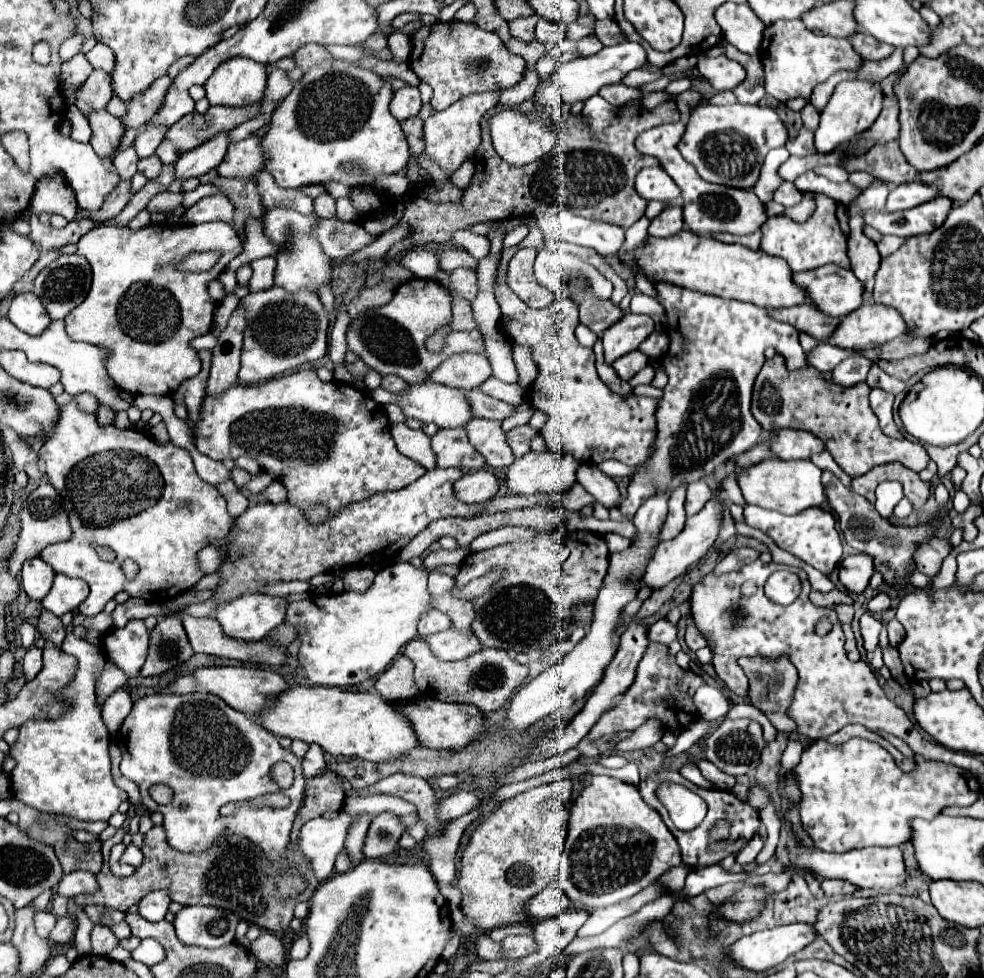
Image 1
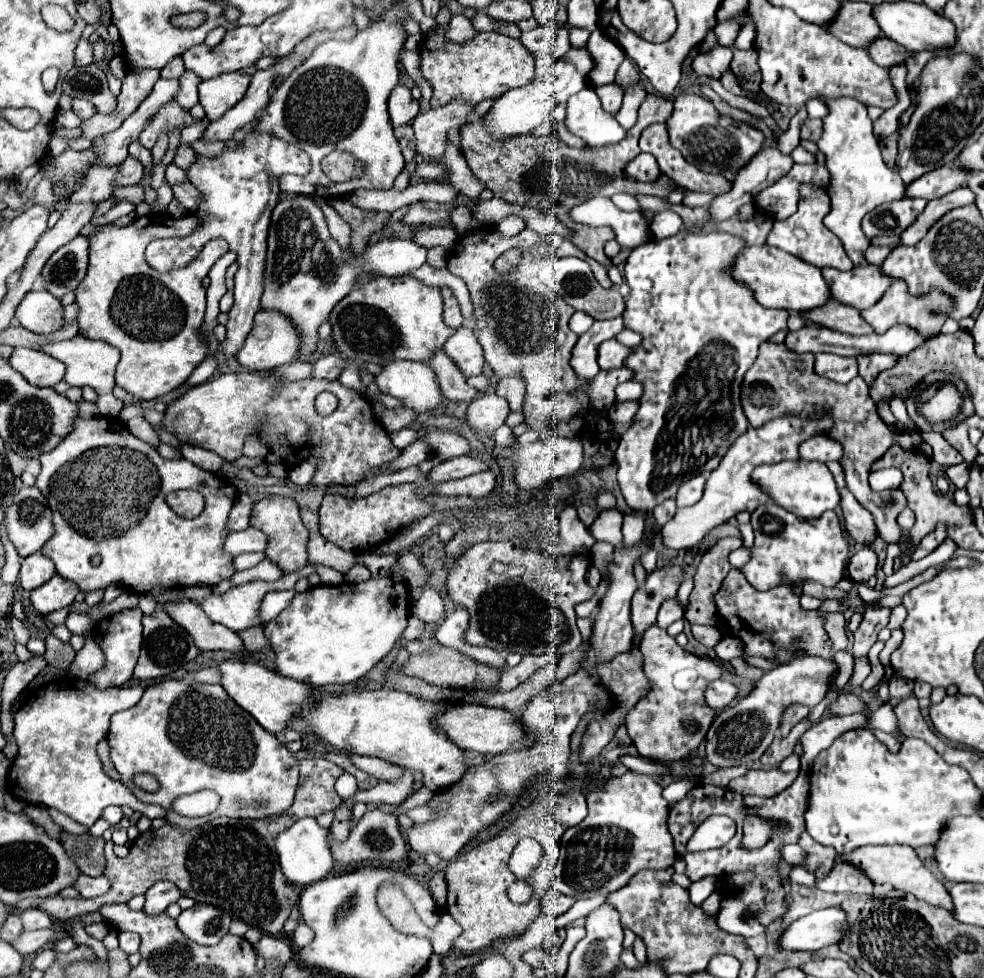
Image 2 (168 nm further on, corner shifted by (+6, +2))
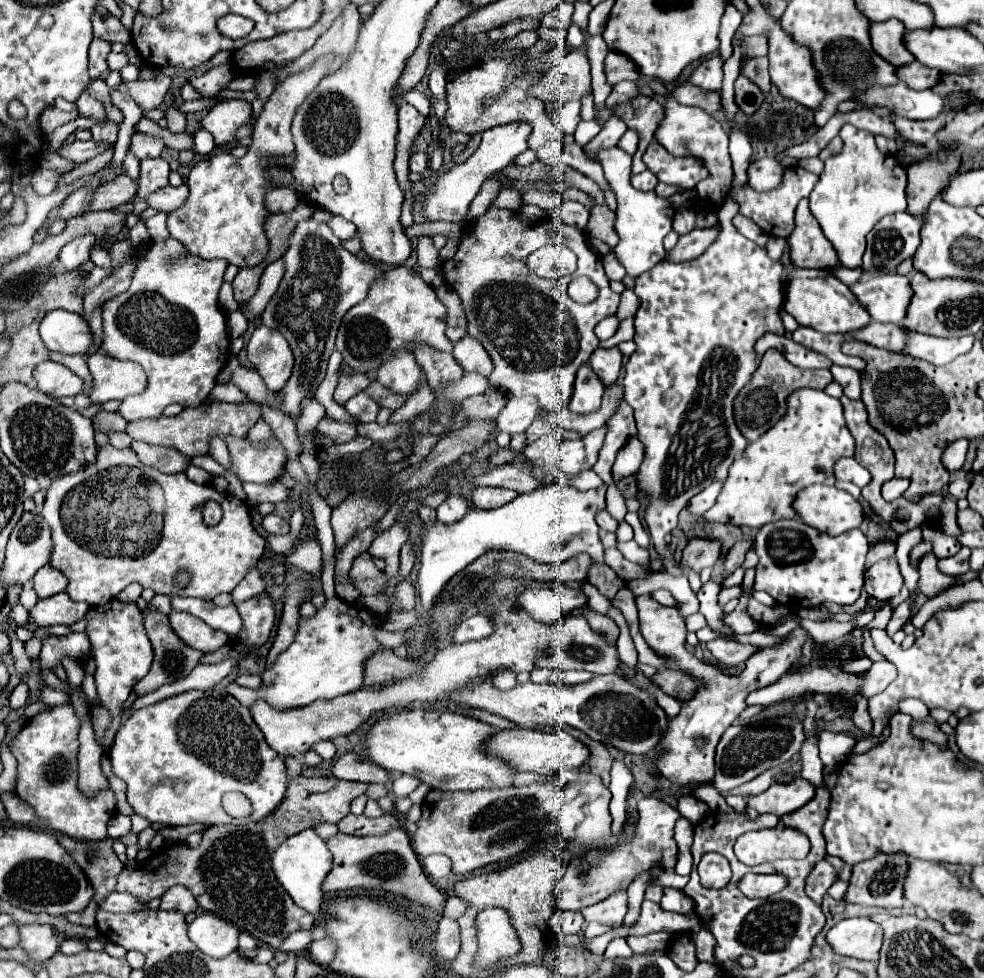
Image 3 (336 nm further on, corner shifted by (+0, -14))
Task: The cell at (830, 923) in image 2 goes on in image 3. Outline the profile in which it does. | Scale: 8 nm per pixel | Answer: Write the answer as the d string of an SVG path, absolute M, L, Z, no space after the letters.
M848 918L828 932L828 942L840 956L878 960L882 948L882 928L870 918Z

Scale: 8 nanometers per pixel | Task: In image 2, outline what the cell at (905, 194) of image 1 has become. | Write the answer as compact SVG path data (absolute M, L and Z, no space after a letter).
M952 166L936 168L932 172L920 176L912 184L908 184L904 196L906 198L934 200L934 198L940 198L940 196L952 192L954 188L962 186L964 180L966 180L966 172L960 168L952 168Z

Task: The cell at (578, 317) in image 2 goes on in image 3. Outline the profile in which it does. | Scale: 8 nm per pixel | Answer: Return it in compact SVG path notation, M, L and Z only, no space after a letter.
M612 314L612 316L606 316L604 320L600 320L600 322L596 324L596 330L594 330L594 332L596 332L596 336L598 336L600 340L608 340L610 336L616 334L618 326L620 326L620 320L618 320L616 314Z

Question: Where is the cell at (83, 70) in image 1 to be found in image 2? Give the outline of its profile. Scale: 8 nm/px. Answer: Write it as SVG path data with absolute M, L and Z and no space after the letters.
M80 40L76 48L76 66L88 66L92 62L92 44L88 40Z

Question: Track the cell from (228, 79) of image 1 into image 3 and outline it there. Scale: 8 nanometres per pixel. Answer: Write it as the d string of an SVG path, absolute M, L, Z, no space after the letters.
M246 100L216 102L202 118L202 128L214 136L216 146L224 146L236 138L240 126L252 120L252 104Z

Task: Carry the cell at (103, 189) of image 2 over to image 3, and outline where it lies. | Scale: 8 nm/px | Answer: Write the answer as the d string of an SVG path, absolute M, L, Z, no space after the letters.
M90 236L76 238L60 250L60 262L64 264L66 270L76 270L90 260L88 252L90 252L92 246L94 246L94 240L90 240Z

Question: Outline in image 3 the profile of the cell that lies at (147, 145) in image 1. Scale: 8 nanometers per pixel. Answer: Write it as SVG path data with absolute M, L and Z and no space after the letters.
M148 158L140 162L140 180L138 180L138 200L134 202L134 212L136 216L140 216L148 204L146 204L146 196L150 192L156 192L164 186L168 186L168 174L170 174L170 166L164 158Z

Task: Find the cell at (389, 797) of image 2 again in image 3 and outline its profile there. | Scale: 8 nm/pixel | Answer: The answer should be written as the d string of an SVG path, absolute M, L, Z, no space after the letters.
M398 774L394 778L394 788L392 788L392 796L400 798L400 796L408 796L412 790L416 790L422 784L422 780L408 776L408 774Z

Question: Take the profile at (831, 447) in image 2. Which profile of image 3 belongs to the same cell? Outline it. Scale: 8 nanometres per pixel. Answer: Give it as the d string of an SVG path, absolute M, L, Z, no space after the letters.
M854 458L838 460L838 464L834 466L834 474L836 474L836 480L854 482L858 488L864 488L870 484L870 472L864 466L860 466Z

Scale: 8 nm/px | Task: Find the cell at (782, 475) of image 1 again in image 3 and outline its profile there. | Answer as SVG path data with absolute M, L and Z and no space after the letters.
M812 484L810 488L804 488L798 492L798 500L794 500L794 508L798 508L798 516L812 528L818 528L820 532L826 532L830 536L838 536L842 532L848 532L852 528L858 528L864 520L864 510L856 498L852 498L848 492L838 490L836 486L824 486L824 484Z

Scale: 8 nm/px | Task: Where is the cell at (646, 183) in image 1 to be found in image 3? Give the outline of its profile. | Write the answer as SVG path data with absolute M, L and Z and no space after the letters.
M644 170L642 174L634 174L634 176L632 176L632 186L634 186L636 190L648 192L648 190L654 190L656 184L658 184L658 178L656 178L650 170Z

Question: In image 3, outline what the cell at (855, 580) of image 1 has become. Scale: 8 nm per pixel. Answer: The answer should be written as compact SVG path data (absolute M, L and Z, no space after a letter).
M894 556L876 562L866 572L864 588L870 596L874 596L880 602L886 602L886 600L892 600L894 596L898 596L902 586L904 586L904 578L900 574L900 566Z

